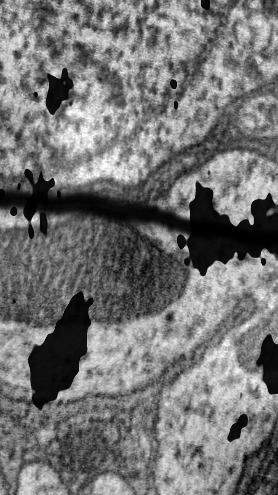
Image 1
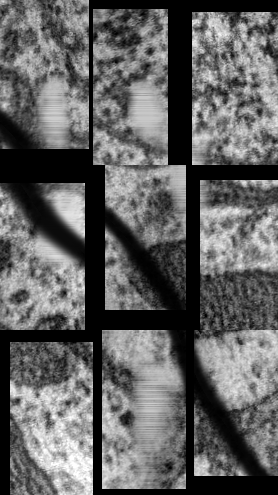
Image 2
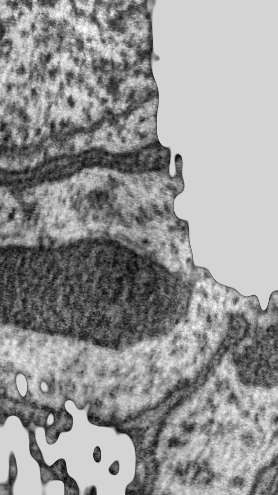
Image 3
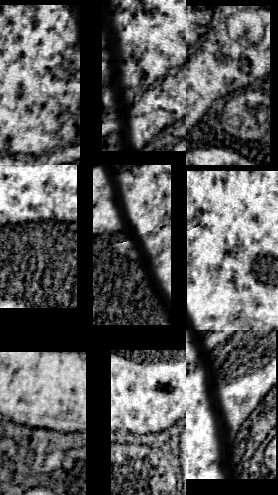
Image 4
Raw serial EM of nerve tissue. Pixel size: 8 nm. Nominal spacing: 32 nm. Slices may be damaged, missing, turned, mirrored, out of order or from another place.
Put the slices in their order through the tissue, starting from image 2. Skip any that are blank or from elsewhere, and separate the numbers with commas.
2, 3, 1, 4

